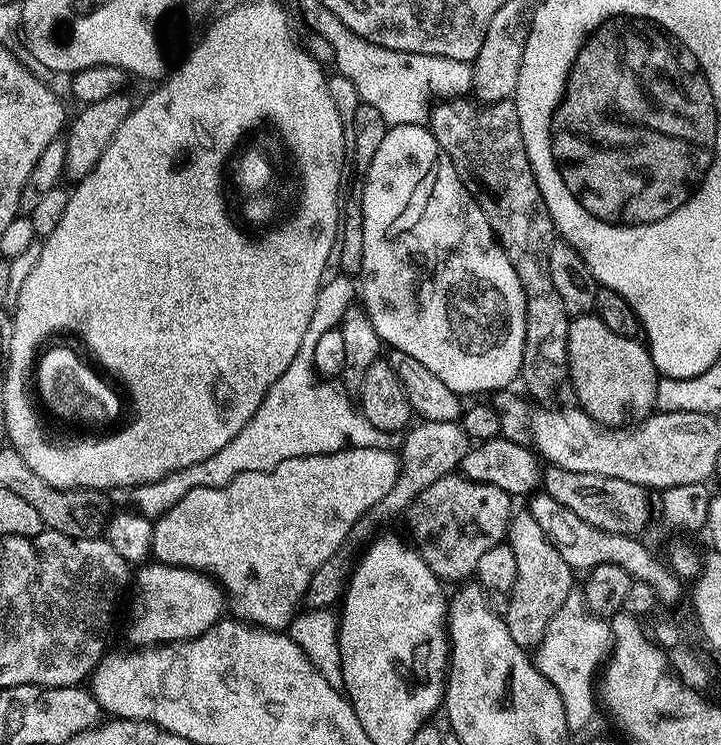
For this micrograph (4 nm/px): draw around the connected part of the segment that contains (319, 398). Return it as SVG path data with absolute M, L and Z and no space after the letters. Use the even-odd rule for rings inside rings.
M336 274L336 277L325 279L320 285L320 293L314 306L314 314L310 314L310 326L306 326L306 334L302 334L304 352L298 352L294 362L286 366L286 374L270 386L266 398L262 398L262 406L238 430L238 434L218 454L206 458L206 462L198 462L189 468L178 470L166 478L158 478L149 484L138 484L131 489L130 496L135 511L141 516L155 518L162 515L170 506L178 503L183 496L190 494L195 488L225 488L234 477L247 472L269 472L274 466L286 462L290 458L303 456L330 456L335 452L343 452L348 448L386 448L396 450L401 447L402 436L399 432L383 432L378 426L370 426L360 413L347 391L339 383L319 382L313 369L314 348L327 331L339 329L348 307L358 296L358 284L353 277Z

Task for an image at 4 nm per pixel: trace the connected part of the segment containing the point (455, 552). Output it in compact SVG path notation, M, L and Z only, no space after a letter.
M462 474L438 478L438 482L430 482L430 486L422 490L422 494L415 496L406 509L414 547L426 562L426 566L430 566L430 570L435 576L440 577L441 581L467 581L475 573L482 554L486 554L486 550L491 550L493 546L505 543L509 524L514 515L512 504L513 497L509 496L506 490L498 490L498 486L478 484L465 479Z

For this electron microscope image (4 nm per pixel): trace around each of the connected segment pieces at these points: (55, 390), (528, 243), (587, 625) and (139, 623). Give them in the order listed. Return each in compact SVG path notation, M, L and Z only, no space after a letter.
M70 348L45 349L34 368L34 388L43 404L58 418L98 424L112 421L120 412L119 396Z
M468 98L441 99L437 103L440 105L433 112L431 109L426 124L432 129L434 138L440 143L442 150L446 150L446 154L460 171L460 179L464 181L468 191L475 196L478 206L486 214L496 241L502 246L506 258L510 258L510 266L514 266L518 282L522 282L522 290L526 294L526 342L522 350L519 379L524 380L525 386L528 387L527 395L533 401L548 400L556 392L556 383L559 380L562 382L568 380L570 317L566 306L562 306L562 297L558 295L558 290L554 290L554 282L550 278L550 246L557 240L558 233L552 224L550 210L546 210L546 202L538 190L536 175L526 154L515 103L511 99L473 102L474 104L470 101L472 100Z
M573 586L570 594L566 594L566 602L562 602L562 610L558 610L548 623L543 642L534 654L536 669L560 695L569 729L584 728L591 722L596 712L596 696L598 700L597 685L595 688L592 683L595 680L597 683L602 665L612 656L613 645L613 625L607 619L595 616L586 606L583 591Z
M144 562L134 572L132 592L132 629L128 636L136 646L161 646L174 644L177 640L192 640L206 630L215 628L226 612L226 592L213 577L194 568L179 568L173 564Z

